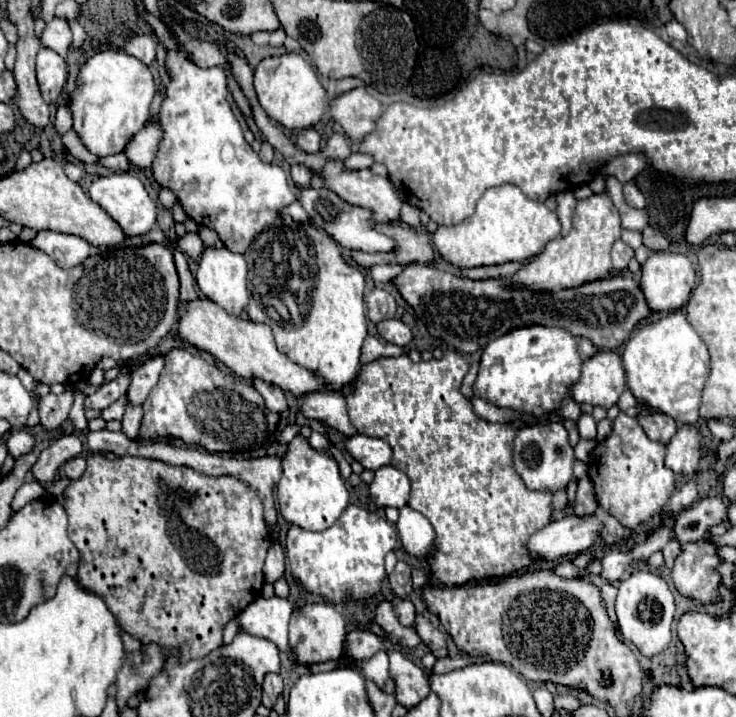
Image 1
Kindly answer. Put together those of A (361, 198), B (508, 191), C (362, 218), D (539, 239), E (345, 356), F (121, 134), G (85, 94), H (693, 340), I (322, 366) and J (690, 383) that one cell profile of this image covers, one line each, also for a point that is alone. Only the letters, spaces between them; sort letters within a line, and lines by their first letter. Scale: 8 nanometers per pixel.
A
B D
C
E I
F G
H J

